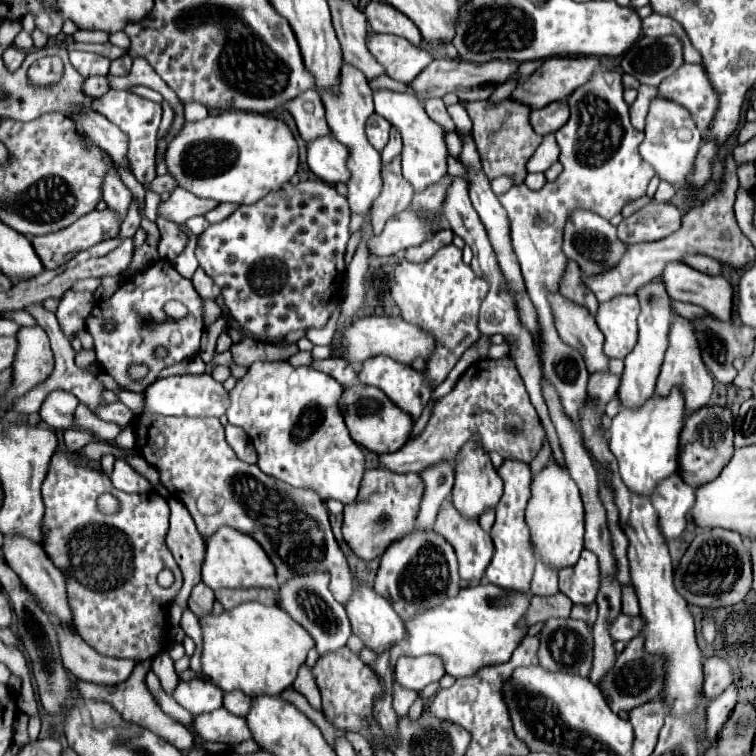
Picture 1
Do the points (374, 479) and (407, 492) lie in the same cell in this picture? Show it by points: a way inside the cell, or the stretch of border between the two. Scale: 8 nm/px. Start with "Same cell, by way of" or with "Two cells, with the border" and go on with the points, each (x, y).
Same cell, by way of (379, 474), (399, 482)

